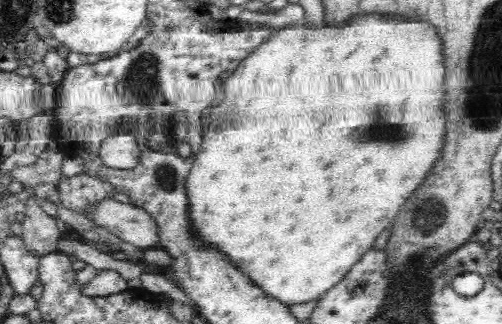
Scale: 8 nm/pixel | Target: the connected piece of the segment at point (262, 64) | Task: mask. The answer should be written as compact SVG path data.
M363 16L363 17L362 17L362 18L356 18L356 19L362 19L362 21L354 21L354 25L348 25L348 27L346 27L346 29L344 29L344 27L342 27L342 29L338 29L338 31L336 31L336 29L334 29L334 31L332 31L332 29L330 29L330 28L329 28L329 27L322 27L322 29L308 29L308 28L307 28L307 27L304 27L304 26L303 26L303 24L302 24L302 22L300 22L300 23L298 23L298 24L291 24L291 25L290 25L290 26L284 26L284 27L283 27L283 28L282 28L282 29L280 29L280 30L279 30L279 31L278 31L278 33L274 33L274 35L272 35L272 37L270 37L270 39L268 39L268 41L266 41L266 43L262 43L262 45L260 45L260 47L258 47L258 49L254 49L254 51L253 51L253 52L252 52L252 53L250 53L250 55L249 55L249 56L248 56L248 57L246 57L246 60L245 60L245 61L242 61L242 63L241 63L241 64L240 64L240 65L239 65L239 66L238 66L238 67L237 67L237 68L236 68L236 69L235 69L235 70L234 70L234 71L233 71L233 72L231 72L231 73L230 73L230 76L229 76L229 77L228 77L228 78L227 78L227 79L225 79L225 80L224 80L224 81L223 81L223 85L222 85L222 87L221 87L221 88L220 88L220 91L221 91L221 92L222 92L222 93L223 93L223 97L222 97L222 100L221 100L221 101L220 101L220 102L219 102L219 103L218 103L218 104L217 104L217 105L216 105L216 106L213 106L213 107L212 107L212 109L211 109L211 111L210 111L210 118L209 118L209 127L208 127L208 133L205 133L205 134L203 134L203 135L204 135L204 139L202 139L202 141L201 141L201 143L202 143L202 147L200 147L200 151L198 151L198 153L197 153L197 154L196 154L196 157L195 157L195 160L194 160L194 163L193 163L193 164L192 164L192 165L191 165L191 168L190 168L190 171L189 171L189 173L188 173L188 175L187 175L187 176L186 176L186 181L185 181L185 188L186 188L186 197L187 197L187 211L188 211L188 224L190 224L190 226L192 226L192 227L190 227L190 230L192 230L192 242L194 242L194 244L196 244L196 246L198 246L198 248L200 248L200 252L204 252L204 251L205 251L205 250L208 250L208 252L212 252L212 251L216 251L216 253L220 253L220 255L224 255L224 257L226 257L226 259L228 259L228 261L230 261L230 263L232 263L232 265L234 265L234 267L236 267L236 269L238 269L238 271L240 271L240 273L242 273L242 276L246 276L246 277L248 277L248 280L250 280L250 284L252 284L252 286L254 286L254 288L259 288L259 289L260 289L260 290L262 290L262 292L264 292L264 294L266 294L266 296L270 296L270 298L272 298L272 300L276 300L276 301L278 301L278 302L280 302L280 304L282 304L282 305L285 305L285 306L286 306L286 307L292 307L292 305L300 305L300 304L308 304L308 303L310 303L310 302L312 302L312 301L318 301L318 300L320 300L320 299L321 299L321 298L322 298L322 297L323 297L323 296L324 296L324 295L325 295L325 294L326 294L326 293L327 293L327 292L328 292L328 291L329 291L329 290L330 290L330 289L333 289L333 288L334 288L334 287L335 287L335 286L336 286L336 285L337 285L337 284L338 284L338 283L339 283L339 282L340 282L340 281L342 281L342 279L344 279L344 277L345 277L345 276L346 276L346 275L347 275L347 273L348 273L348 271L350 271L350 269L353 269L353 266L354 266L354 263L358 263L358 261L360 261L360 257L362 257L362 255L364 255L364 256L366 256L366 253L368 253L368 249L370 249L370 247L372 247L372 243L374 243L374 239L376 239L376 237L378 237L378 233L382 233L382 231L384 231L384 229L386 229L386 227L388 227L388 225L390 225L390 221L392 221L392 217L396 217L396 213L398 213L398 211L400 211L400 207L402 207L402 203L404 203L404 201L406 201L406 197L410 197L410 193L412 193L412 191L414 191L414 189L416 189L416 187L418 187L418 186L419 186L419 183L420 183L420 182L421 182L421 181L422 181L422 180L423 180L423 177L424 177L424 176L425 176L425 175L426 175L426 174L427 174L427 171L428 171L428 170L429 170L429 169L430 169L430 168L431 168L431 165L432 165L432 164L433 164L433 163L434 163L434 162L435 162L435 159L436 159L436 158L437 158L437 157L438 157L438 156L439 156L439 149L440 149L440 148L441 148L441 143L442 143L442 142L443 142L443 125L444 125L444 124L445 124L445 123L444 123L444 120L443 120L443 111L441 111L441 107L442 107L442 102L443 102L443 87L442 87L442 82L443 82L443 73L444 73L444 72L445 72L445 69L443 69L443 65L442 65L442 58L441 58L441 49L440 49L440 47L441 47L441 45L438 45L438 43L439 43L439 41L438 41L438 37L434 37L434 35L435 35L435 33L434 33L434 31L432 31L432 29L430 29L430 27L433 27L433 26L432 26L432 25L427 25L427 23L409 23L409 22L406 22L406 21L402 21L402 20L400 20L400 18L395 18L395 19L394 19L394 21L392 21L392 20L386 20L386 18L380 18L380 16Z

